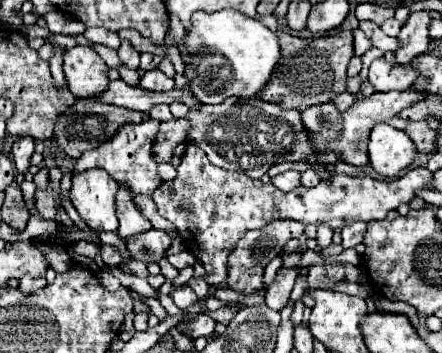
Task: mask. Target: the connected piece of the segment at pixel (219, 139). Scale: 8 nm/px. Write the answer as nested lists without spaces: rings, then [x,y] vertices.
[[[230,98],[218,106],[190,108],[186,120],[192,126],[186,142],[196,142],[214,166],[244,172],[250,178],[260,178],[274,164],[310,158],[310,142],[302,128],[300,112],[284,110],[260,98]]]

